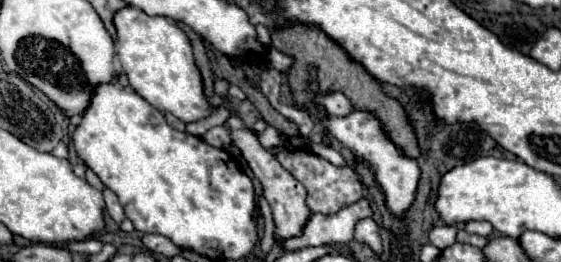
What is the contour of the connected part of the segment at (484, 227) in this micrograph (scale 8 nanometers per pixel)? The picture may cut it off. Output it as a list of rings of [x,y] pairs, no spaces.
[[[468,222],[468,224],[464,226],[464,230],[466,230],[468,234],[478,234],[478,236],[484,236],[484,238],[490,238],[490,234],[492,234],[490,222]]]

